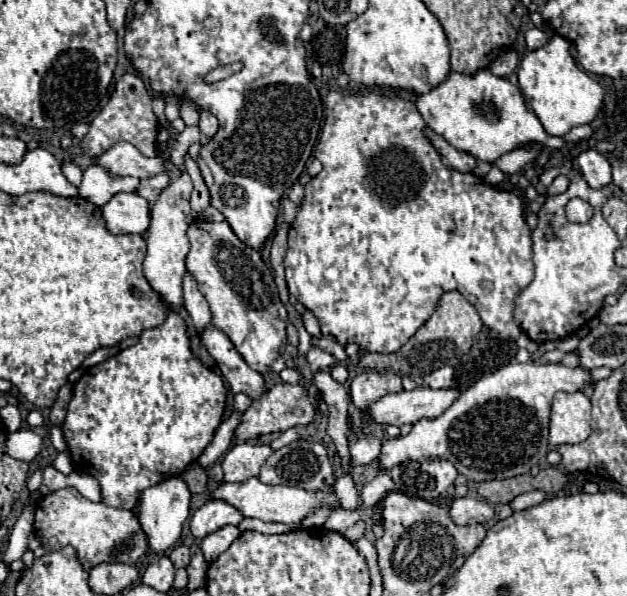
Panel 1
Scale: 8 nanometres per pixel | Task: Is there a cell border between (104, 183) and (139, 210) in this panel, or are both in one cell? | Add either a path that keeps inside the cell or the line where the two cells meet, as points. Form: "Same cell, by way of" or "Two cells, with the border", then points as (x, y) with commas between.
Two cells, with the border (101, 208), (104, 205), (106, 205), (106, 203), (110, 201), (112, 197), (114, 197), (114, 195), (118, 195), (118, 193), (136, 192)

